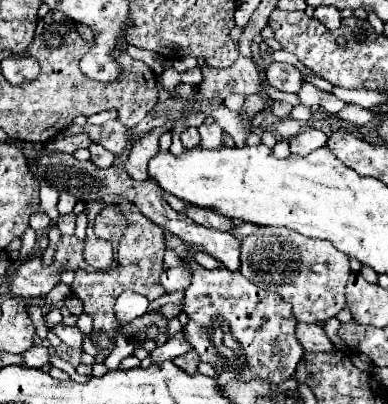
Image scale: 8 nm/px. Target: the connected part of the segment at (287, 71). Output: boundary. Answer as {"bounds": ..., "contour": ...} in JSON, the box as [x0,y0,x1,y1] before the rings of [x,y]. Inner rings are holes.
{"bounds":[266,63,304,93],"contour":[[[270,63],[266,67],[266,77],[268,77],[268,83],[272,83],[276,89],[288,91],[288,93],[298,93],[298,89],[304,83],[300,71],[288,63]]]}

